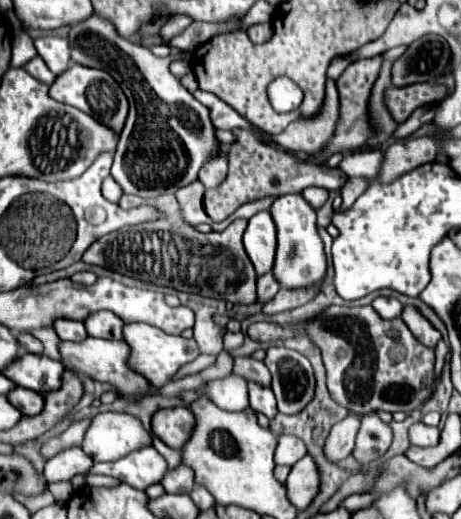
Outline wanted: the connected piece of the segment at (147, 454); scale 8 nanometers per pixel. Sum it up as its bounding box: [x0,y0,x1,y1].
[89,445,167,491]

